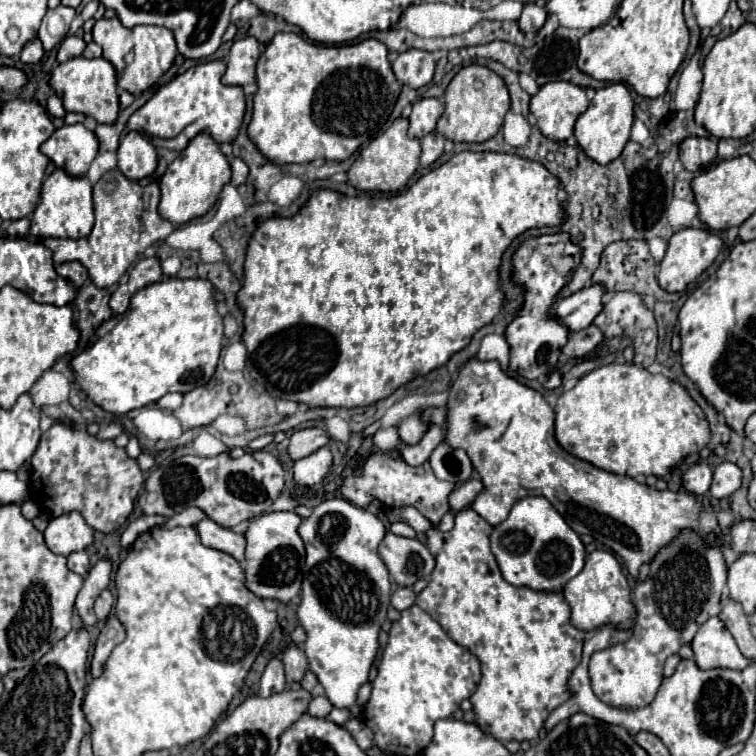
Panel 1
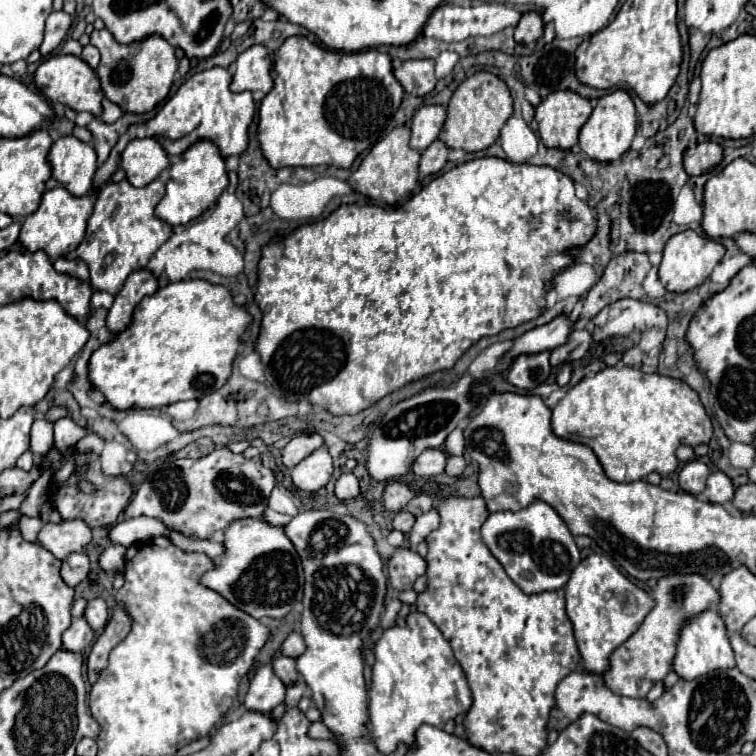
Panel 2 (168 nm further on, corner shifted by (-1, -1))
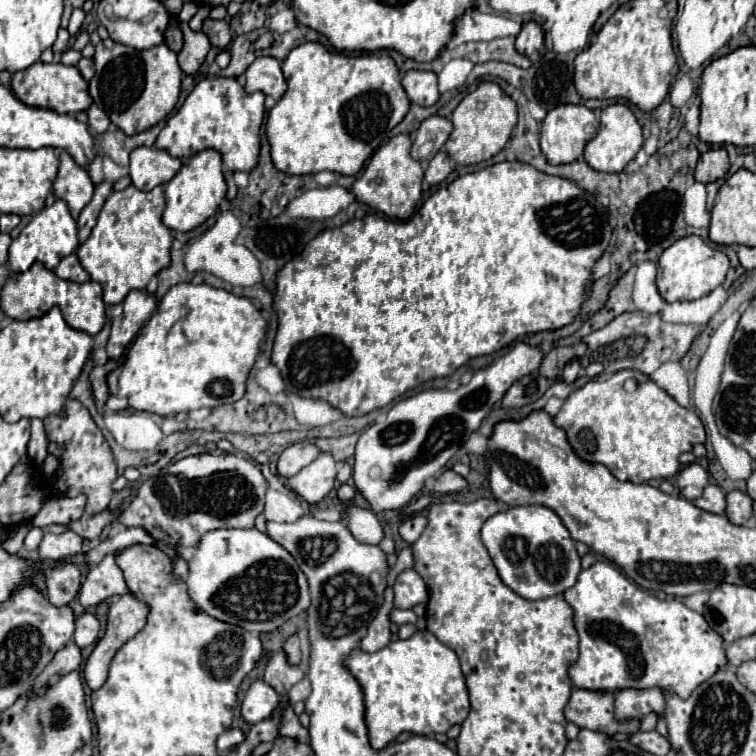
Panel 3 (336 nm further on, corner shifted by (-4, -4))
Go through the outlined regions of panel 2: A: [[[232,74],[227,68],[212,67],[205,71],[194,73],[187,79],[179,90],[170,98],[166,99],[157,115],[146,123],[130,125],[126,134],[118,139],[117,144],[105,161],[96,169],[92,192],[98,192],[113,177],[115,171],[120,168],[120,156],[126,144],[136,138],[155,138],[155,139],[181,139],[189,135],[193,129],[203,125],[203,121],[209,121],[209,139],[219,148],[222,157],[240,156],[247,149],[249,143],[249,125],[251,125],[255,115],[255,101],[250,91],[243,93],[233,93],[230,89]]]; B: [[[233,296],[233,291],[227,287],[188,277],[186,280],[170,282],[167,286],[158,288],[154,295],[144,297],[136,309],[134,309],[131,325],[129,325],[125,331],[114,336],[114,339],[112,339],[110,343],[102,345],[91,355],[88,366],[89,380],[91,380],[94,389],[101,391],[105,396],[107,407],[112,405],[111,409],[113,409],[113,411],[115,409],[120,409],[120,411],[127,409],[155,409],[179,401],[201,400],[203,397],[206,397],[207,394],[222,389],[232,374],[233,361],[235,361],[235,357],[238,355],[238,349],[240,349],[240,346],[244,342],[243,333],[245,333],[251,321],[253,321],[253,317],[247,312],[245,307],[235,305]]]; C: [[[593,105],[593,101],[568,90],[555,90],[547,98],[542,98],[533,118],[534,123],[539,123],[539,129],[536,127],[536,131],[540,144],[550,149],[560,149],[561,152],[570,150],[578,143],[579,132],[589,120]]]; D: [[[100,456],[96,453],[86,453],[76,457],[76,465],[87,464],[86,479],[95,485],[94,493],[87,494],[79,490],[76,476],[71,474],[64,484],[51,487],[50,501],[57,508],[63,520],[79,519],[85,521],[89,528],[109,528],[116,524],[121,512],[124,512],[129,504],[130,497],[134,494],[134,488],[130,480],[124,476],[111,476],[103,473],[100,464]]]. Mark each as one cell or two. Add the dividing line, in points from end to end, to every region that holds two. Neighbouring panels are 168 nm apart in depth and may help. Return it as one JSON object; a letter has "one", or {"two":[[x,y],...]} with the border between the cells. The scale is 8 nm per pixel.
{"A":"one","B":"one","C":"one","D":"one"}

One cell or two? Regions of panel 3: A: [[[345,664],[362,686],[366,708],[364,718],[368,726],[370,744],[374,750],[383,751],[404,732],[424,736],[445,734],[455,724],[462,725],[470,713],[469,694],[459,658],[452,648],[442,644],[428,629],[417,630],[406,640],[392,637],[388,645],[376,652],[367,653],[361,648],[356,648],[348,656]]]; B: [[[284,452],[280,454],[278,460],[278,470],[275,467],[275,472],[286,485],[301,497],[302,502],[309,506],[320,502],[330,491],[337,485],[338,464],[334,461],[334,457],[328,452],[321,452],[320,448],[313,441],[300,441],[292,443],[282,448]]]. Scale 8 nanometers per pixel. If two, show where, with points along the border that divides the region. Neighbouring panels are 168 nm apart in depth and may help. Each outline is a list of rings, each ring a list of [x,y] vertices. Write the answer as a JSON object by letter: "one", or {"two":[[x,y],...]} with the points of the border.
{"A":"one","B":{"two":[[321,452],[312,461],[284,480]]}}

